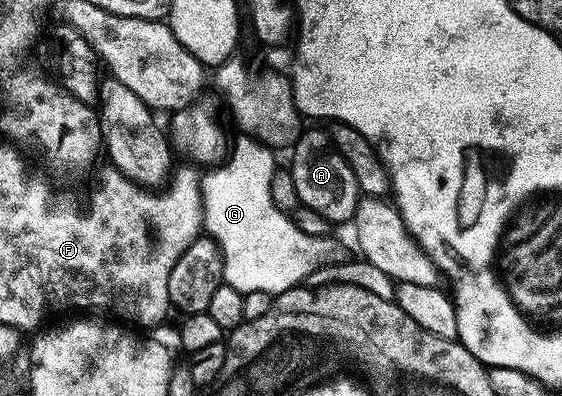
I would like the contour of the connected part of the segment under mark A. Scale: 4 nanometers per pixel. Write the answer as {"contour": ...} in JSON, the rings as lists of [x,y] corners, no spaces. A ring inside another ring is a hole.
{"contour":[[[305,129],[297,143],[292,146],[291,154],[293,154],[293,191],[297,194],[296,202],[307,209],[313,209],[319,217],[323,217],[330,225],[348,224],[356,213],[356,205],[362,194],[355,181],[355,173],[351,173],[345,158],[336,149],[331,149],[330,136],[326,132],[324,135],[321,131]]]}

